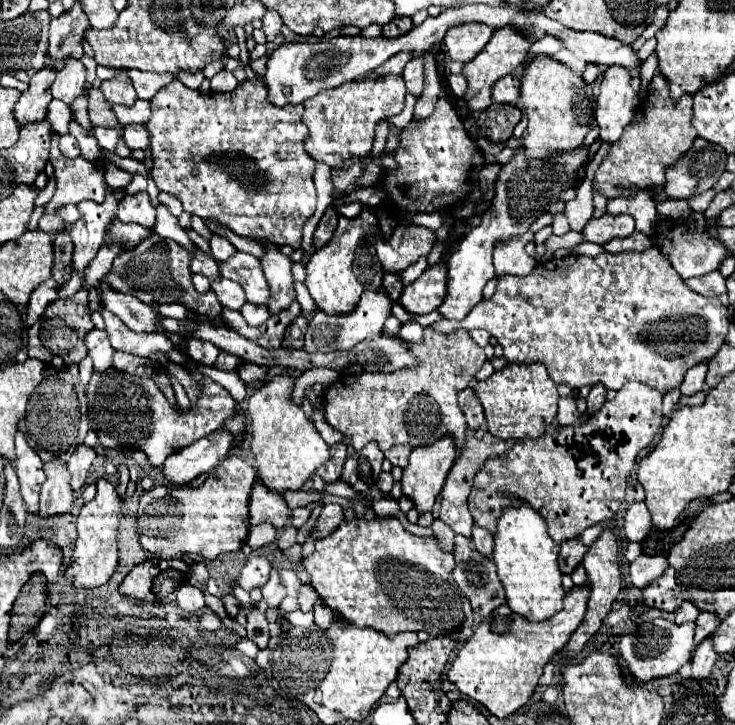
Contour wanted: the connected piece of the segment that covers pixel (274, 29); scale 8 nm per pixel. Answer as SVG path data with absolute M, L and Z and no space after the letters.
M267 10L267 14L263 16L263 32L267 36L267 42L277 40L281 26L283 26L283 22L281 22L279 14L275 14L275 10Z

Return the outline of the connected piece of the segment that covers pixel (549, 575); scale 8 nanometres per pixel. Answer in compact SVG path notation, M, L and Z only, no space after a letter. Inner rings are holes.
M525 506L507 508L497 524L493 562L497 564L497 574L505 588L505 604L519 616L527 620L543 620L559 610L563 610L565 590L561 588L561 572L557 566L559 548L547 536L547 524L543 518Z

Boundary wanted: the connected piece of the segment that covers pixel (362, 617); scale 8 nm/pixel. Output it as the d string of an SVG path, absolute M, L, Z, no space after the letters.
M353 518L351 522L341 522L335 532L315 542L315 552L303 560L303 566L311 574L311 586L317 590L321 600L329 608L337 610L341 618L359 628L373 628L393 638L395 634L405 630L425 630L431 636L445 636L465 626L473 626L475 618L471 604L453 582L453 554L443 552L437 546L435 538L421 538L409 534L395 518L371 522Z

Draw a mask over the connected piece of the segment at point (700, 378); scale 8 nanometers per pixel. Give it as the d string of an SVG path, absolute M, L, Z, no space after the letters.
M699 364L699 366L693 366L691 370L687 370L685 382L679 388L681 394L691 396L699 390L705 390L705 374L707 374L707 364Z

